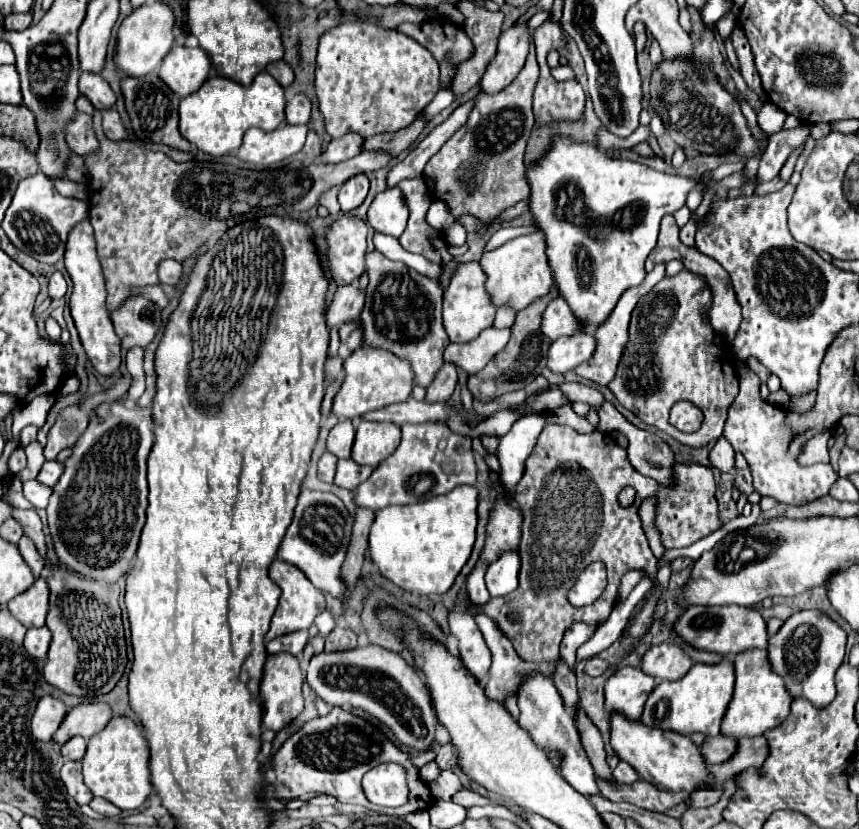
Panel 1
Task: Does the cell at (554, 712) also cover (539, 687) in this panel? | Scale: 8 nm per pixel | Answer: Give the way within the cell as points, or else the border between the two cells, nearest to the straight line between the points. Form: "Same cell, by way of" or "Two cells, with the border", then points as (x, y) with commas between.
Same cell, by way of (551, 700)

